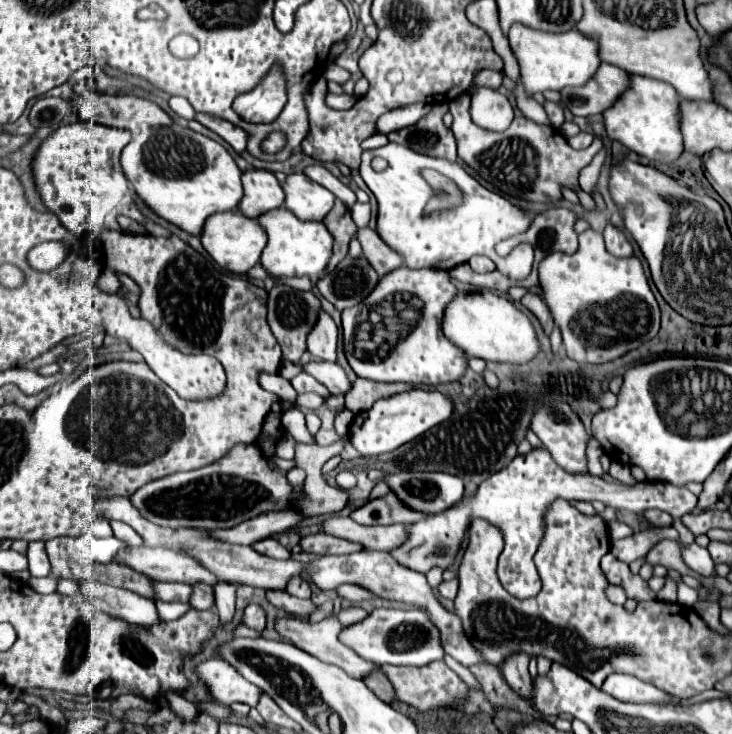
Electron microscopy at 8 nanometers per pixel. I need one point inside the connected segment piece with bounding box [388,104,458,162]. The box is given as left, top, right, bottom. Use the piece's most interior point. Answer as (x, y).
(429, 136)

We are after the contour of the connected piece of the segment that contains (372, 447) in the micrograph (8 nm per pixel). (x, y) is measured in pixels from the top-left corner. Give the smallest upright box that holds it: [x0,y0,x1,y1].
[350,388,454,456]

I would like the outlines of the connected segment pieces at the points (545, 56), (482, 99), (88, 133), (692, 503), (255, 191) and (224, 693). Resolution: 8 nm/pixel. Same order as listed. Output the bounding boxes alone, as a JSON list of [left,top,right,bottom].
[[508,24,600,96],[470,88,514,132],[32,120,130,234],[390,446,696,598],[238,168,284,218],[196,658,262,706]]

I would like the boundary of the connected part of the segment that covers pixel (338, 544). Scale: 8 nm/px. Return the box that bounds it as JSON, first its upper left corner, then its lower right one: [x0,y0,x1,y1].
[300,534,364,554]

